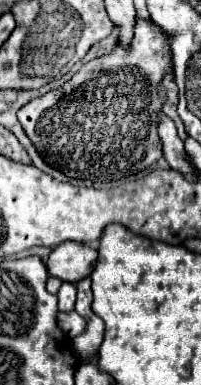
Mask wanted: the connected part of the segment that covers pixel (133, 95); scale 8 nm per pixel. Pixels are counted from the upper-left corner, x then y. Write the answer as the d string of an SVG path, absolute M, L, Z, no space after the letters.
M138 17L136 27L138 29L134 29L134 43L130 43L130 51L122 51L122 47L116 45L112 53L84 63L70 81L44 93L42 97L32 99L18 111L18 121L44 161L68 177L102 183L120 181L148 169L162 157L158 113L166 101L160 97L158 87L162 87L162 79L166 75L172 75L170 41L166 39L166 33L158 31L158 27L154 27L148 19Z

